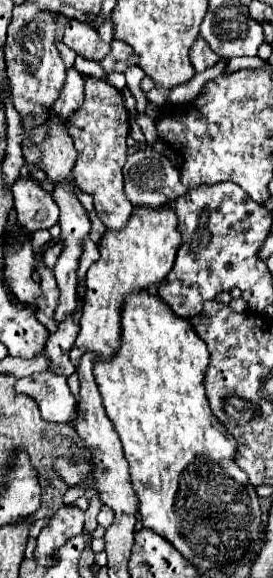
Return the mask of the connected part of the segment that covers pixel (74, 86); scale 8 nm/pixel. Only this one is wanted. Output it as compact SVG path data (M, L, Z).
M71 68L67 70L67 82L61 90L61 96L51 110L55 110L55 114L59 114L59 118L63 118L63 124L67 126L71 114L75 114L79 106L83 106L83 76L75 68Z

